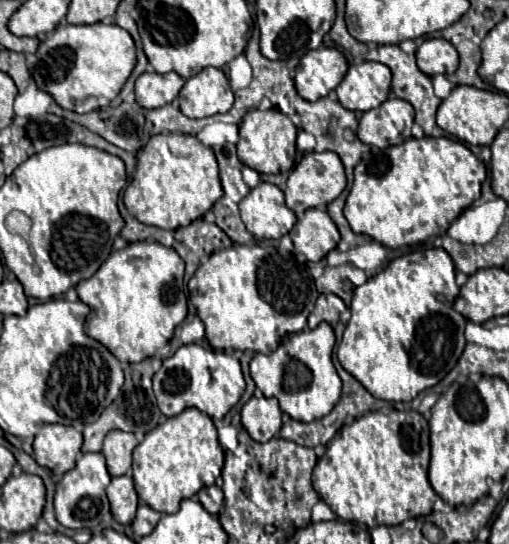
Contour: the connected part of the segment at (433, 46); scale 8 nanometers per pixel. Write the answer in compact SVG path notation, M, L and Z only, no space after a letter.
M428 38L416 50L418 68L428 76L450 76L458 70L458 50L442 38Z

